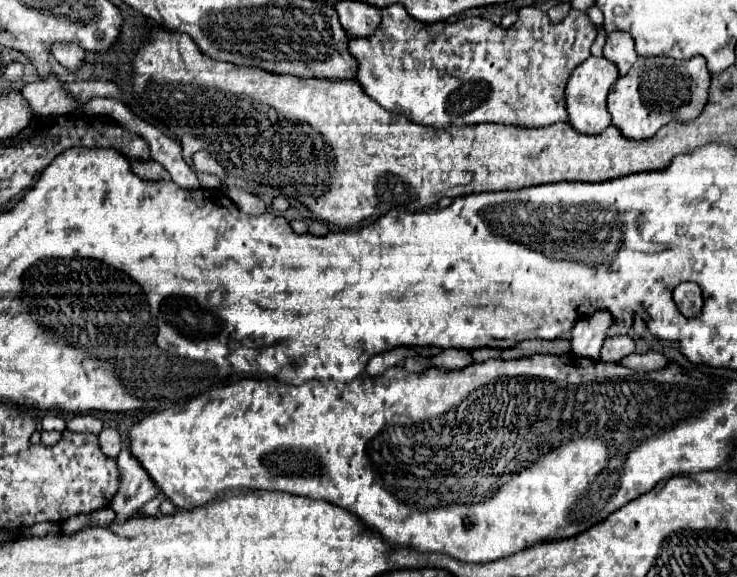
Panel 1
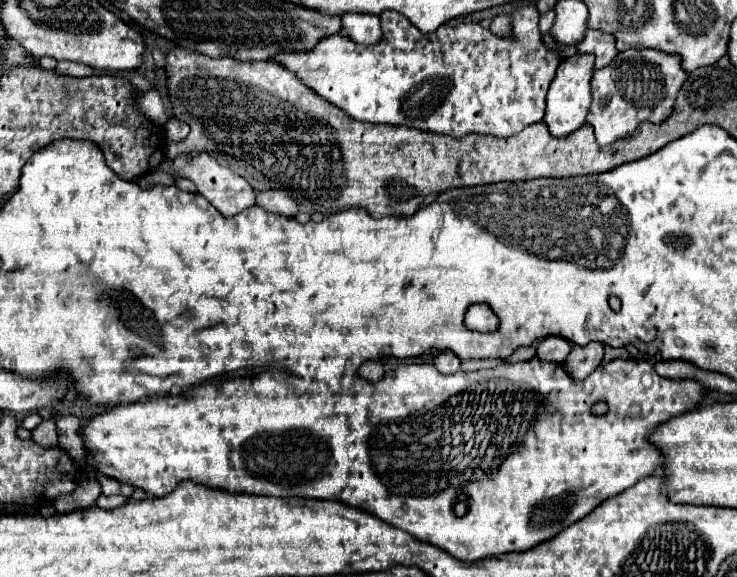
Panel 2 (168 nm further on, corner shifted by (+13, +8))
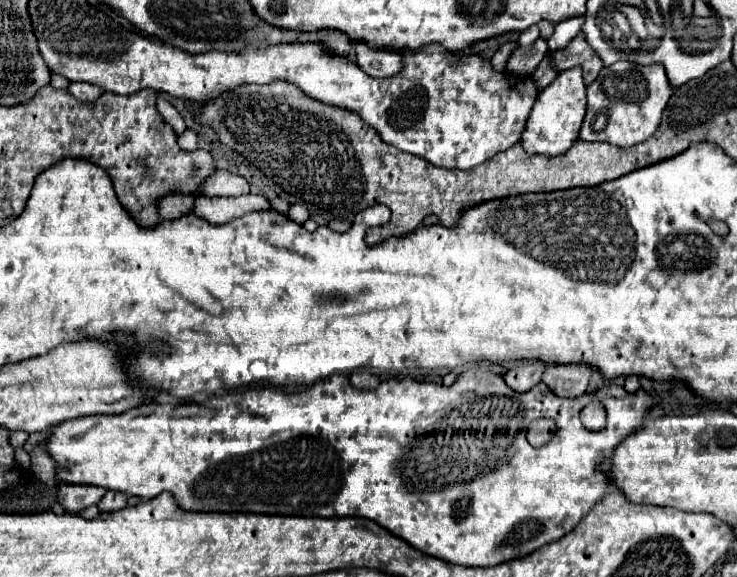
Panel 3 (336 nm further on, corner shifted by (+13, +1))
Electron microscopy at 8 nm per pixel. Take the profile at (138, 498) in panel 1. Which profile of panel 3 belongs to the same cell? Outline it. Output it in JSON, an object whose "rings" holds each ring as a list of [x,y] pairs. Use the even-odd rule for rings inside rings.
{"rings":[[[107,491],[105,497],[99,503],[101,511],[117,511],[127,507],[127,495],[125,493],[117,493],[117,491]]]}

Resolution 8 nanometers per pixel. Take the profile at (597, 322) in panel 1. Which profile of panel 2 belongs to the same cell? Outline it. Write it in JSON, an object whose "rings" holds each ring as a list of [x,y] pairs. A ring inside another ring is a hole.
{"rings":[[[549,336],[537,344],[537,358],[543,362],[563,362],[571,352],[571,344],[559,336]]]}

